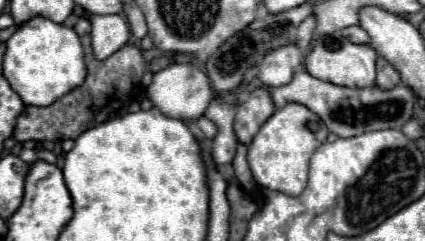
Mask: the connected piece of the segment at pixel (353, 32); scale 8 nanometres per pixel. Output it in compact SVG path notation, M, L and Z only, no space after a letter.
M349 26L349 28L345 28L345 30L343 30L343 36L345 36L347 40L351 40L353 44L369 44L369 42L371 42L369 34L367 34L361 26Z

